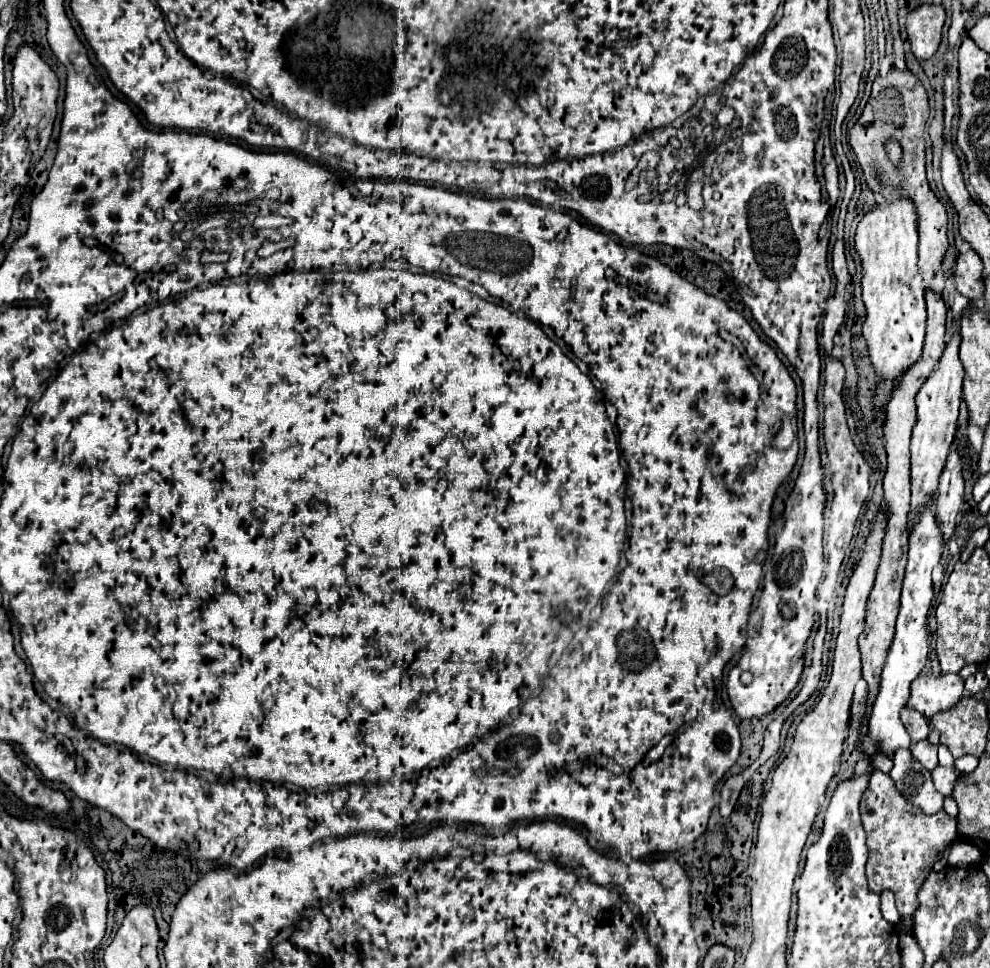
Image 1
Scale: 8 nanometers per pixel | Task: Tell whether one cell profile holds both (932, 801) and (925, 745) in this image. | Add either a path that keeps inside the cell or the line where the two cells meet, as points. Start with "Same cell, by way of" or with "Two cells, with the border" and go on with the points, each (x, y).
Two cells, with the border (910, 749), (913, 758), (915, 760), (918, 760), (931, 773)

